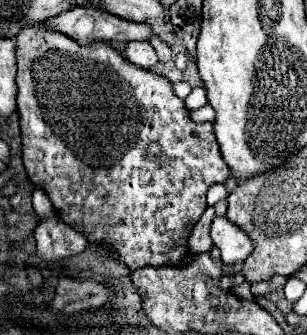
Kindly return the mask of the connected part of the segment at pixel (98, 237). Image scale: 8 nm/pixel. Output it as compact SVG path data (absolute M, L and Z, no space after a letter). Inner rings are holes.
M38 22L38 24L24 26L16 34L16 60L18 60L18 76L16 76L18 114L20 114L20 126L22 126L22 160L24 160L30 180L36 186L46 190L58 216L66 224L82 230L88 236L88 242L92 242L92 244L100 242L104 246L110 246L110 250L130 270L144 268L144 266L178 266L178 262L188 254L186 240L190 236L190 228L194 228L194 224L206 210L206 190L212 184L224 182L226 178L230 178L230 170L226 168L226 164L222 160L222 154L220 154L220 148L218 148L218 142L216 142L216 136L212 130L212 122L202 122L202 124L192 122L184 102L172 92L170 80L166 80L164 76L154 74L150 70L136 68L126 58L122 58L108 42L92 42L88 46L82 46L76 40L72 40L70 36L66 36L58 30L46 28L42 22ZM152 142L156 142L160 146L160 154L156 158L148 158L148 146Z

